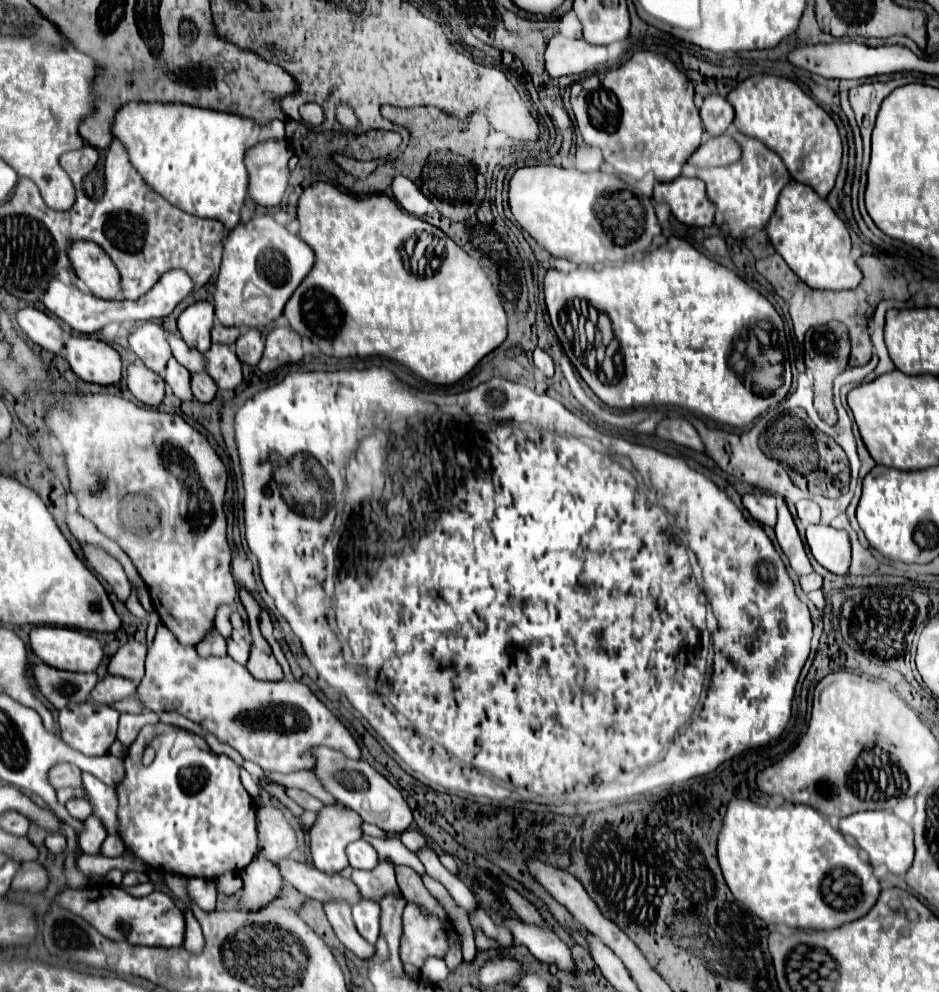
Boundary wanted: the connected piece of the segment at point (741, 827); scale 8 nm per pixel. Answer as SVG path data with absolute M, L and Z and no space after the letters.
M733 799L727 807L717 855L723 877L735 899L747 905L765 923L785 923L787 927L799 929L835 929L863 917L877 903L881 891L873 867L861 861L857 849L809 805L783 803L777 809L769 809L747 799Z

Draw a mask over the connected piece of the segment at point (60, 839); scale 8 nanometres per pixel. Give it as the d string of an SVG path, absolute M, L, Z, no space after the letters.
M51 833L51 835L45 837L45 847L51 853L63 853L65 851L65 837L59 835L59 833Z

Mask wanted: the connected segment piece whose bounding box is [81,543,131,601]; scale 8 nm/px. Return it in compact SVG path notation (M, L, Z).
M81 543L81 549L83 549L83 555L89 561L89 565L113 587L117 597L121 601L125 601L129 597L131 585L129 585L129 579L127 579L127 575L123 571L121 563L115 557L111 557L107 551L97 547L97 545Z

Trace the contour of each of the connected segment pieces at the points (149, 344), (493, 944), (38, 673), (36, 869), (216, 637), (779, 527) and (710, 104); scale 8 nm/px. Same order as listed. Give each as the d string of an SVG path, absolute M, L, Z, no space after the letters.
M147 321L129 337L129 347L151 371L163 375L167 361L171 359L171 347L167 343L167 333L161 325Z
M481 929L475 931L475 945L477 945L477 951L487 951L487 949L497 949L497 941L491 939L491 937L485 937Z
M39 661L33 665L33 683L55 709L63 709L65 705L87 701L89 691L97 683L97 675L61 671Z
M31 861L31 863L21 863L17 877L11 883L11 889L13 891L23 891L23 889L43 891L45 885L47 885L45 869L37 861Z
M217 629L209 631L209 635L197 645L197 653L201 657L207 657L207 655L215 655L215 657L223 657L227 655L227 643L225 639L221 637L221 633Z
M779 503L777 511L779 511L779 519L777 519L777 525L775 525L775 533L777 533L777 541L781 545L781 551L789 559L789 565L793 567L793 571L797 575L813 573L813 567L811 567L811 563L809 563L809 559L805 555L803 541L801 541L801 537L797 533L797 527L793 523L793 517L791 517L787 505Z
M709 95L701 105L701 119L709 135L721 135L733 121L733 107L727 99L719 95Z

